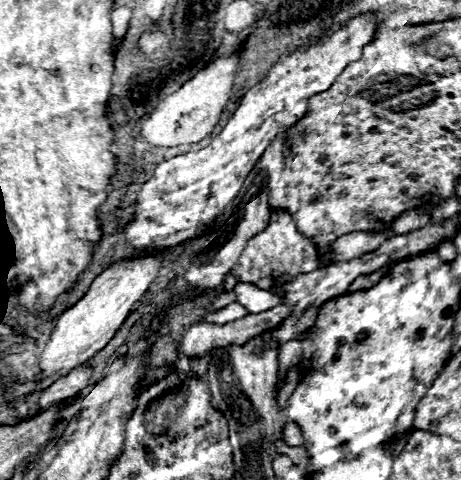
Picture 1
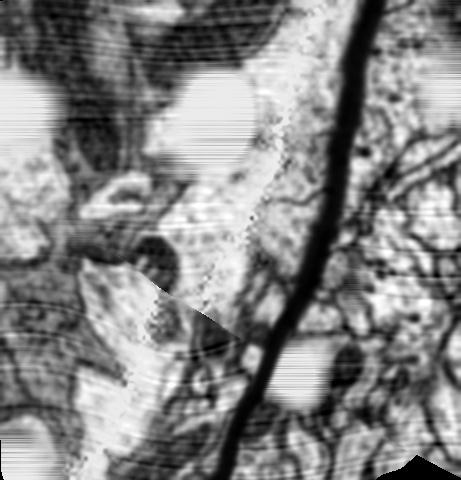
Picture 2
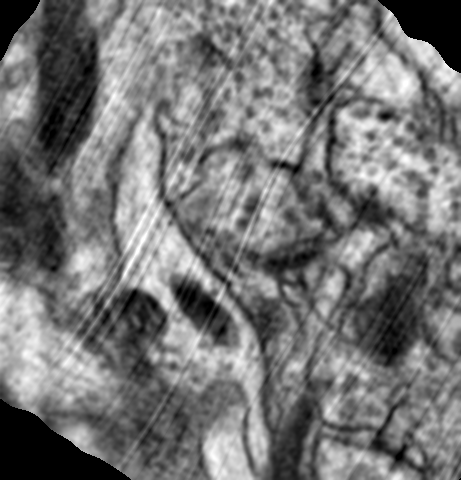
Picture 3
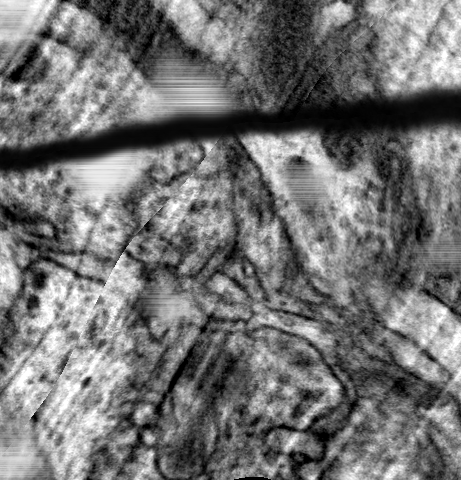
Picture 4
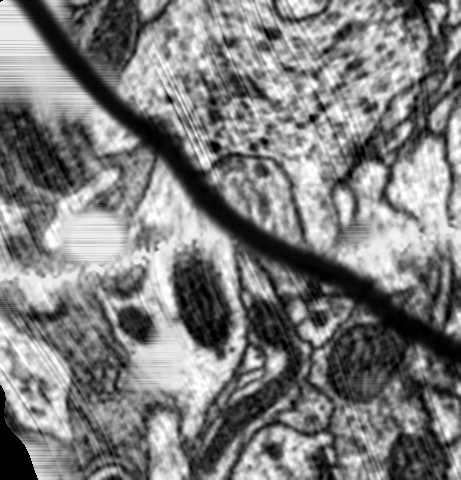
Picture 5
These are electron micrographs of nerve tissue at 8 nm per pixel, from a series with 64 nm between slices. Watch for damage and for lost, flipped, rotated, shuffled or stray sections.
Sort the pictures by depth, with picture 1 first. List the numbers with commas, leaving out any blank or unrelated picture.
1, 4, 3, 2, 5

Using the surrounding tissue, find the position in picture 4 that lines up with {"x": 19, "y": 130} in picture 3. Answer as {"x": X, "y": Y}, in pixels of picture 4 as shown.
{"x": 241, "y": 50}

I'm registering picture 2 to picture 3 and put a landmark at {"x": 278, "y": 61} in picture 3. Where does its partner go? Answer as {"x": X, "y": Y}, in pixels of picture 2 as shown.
{"x": 369, "y": 139}

